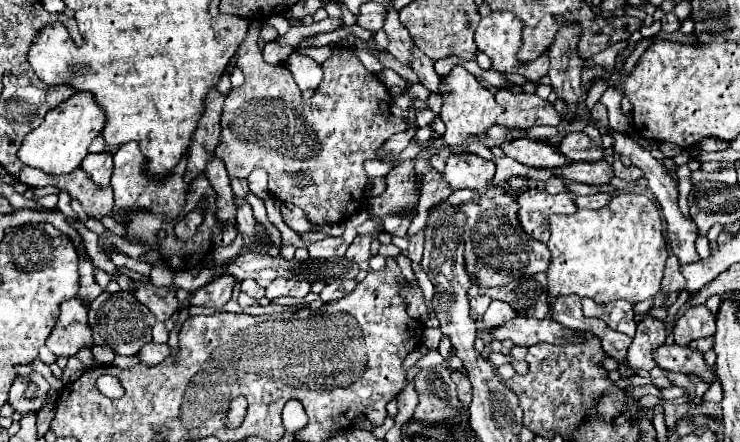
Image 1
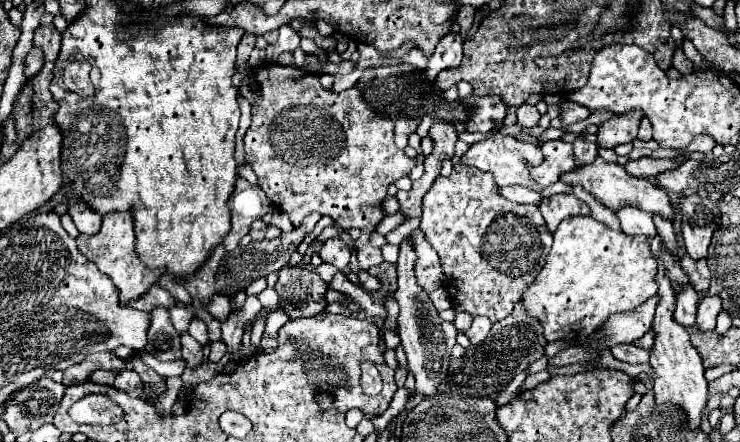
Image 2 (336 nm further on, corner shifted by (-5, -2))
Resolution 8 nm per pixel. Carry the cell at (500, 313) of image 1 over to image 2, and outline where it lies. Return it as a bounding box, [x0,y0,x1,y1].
[465,317,491,343]

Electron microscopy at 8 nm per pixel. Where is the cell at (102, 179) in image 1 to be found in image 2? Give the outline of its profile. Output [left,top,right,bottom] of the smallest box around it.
[67,199,101,235]

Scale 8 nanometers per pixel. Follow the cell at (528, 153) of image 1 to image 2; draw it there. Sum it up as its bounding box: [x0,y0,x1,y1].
[561,157,675,219]

